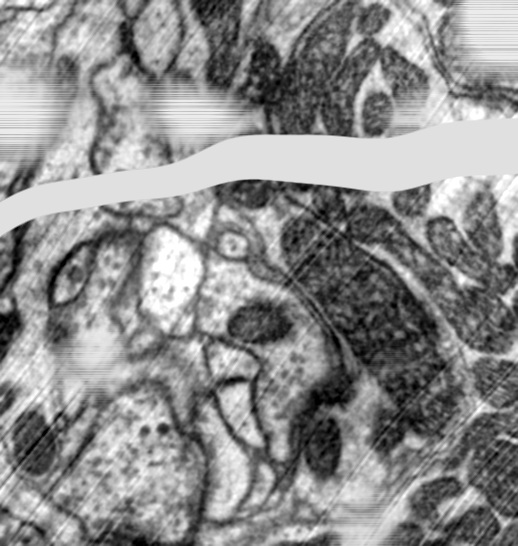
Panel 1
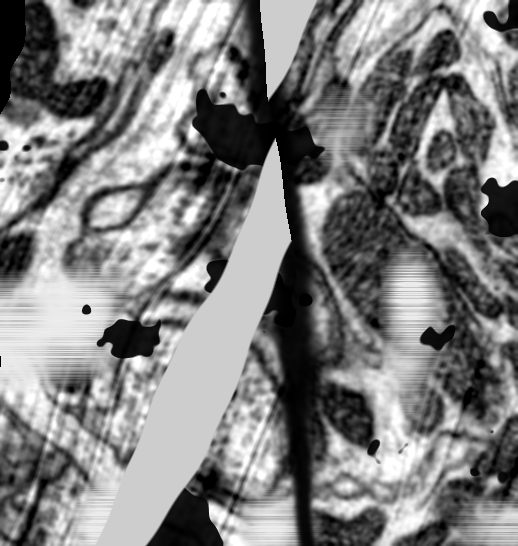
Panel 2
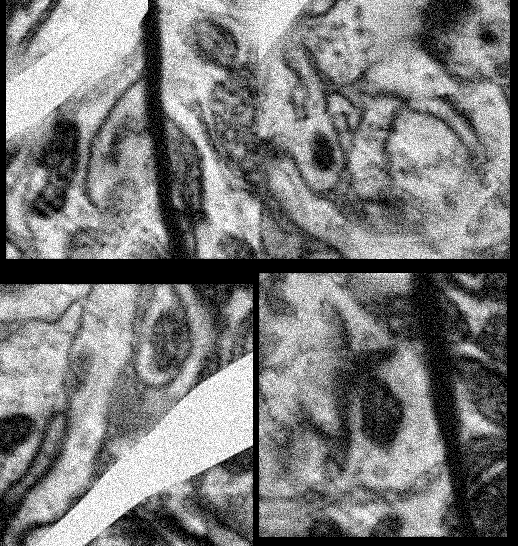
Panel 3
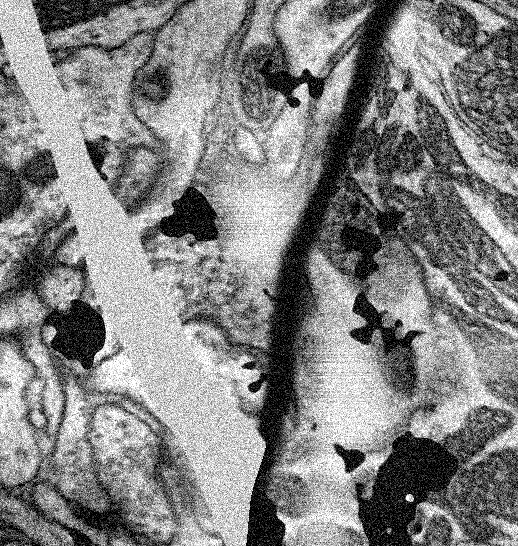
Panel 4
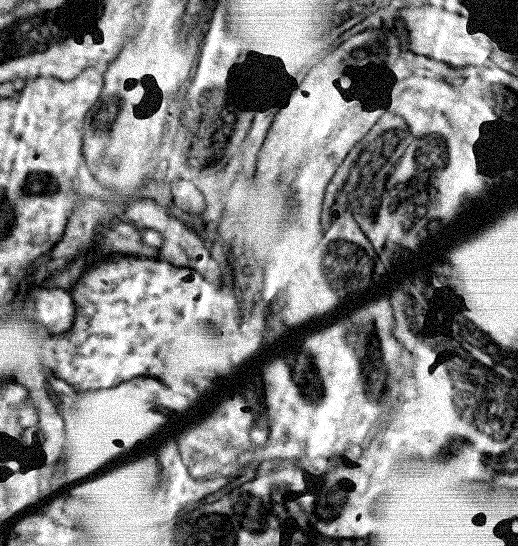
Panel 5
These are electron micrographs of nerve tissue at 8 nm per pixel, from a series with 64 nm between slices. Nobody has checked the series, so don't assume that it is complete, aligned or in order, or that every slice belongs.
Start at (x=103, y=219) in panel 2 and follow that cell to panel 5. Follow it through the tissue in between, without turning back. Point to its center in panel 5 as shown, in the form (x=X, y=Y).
(x=54, y=309)

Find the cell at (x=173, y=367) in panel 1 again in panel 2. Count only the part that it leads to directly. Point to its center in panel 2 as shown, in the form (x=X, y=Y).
(x=166, y=310)

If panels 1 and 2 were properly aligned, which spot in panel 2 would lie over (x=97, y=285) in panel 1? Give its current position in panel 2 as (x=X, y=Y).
(x=158, y=218)

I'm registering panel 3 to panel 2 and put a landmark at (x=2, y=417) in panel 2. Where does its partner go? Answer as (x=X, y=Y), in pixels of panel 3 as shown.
(x=266, y=212)

